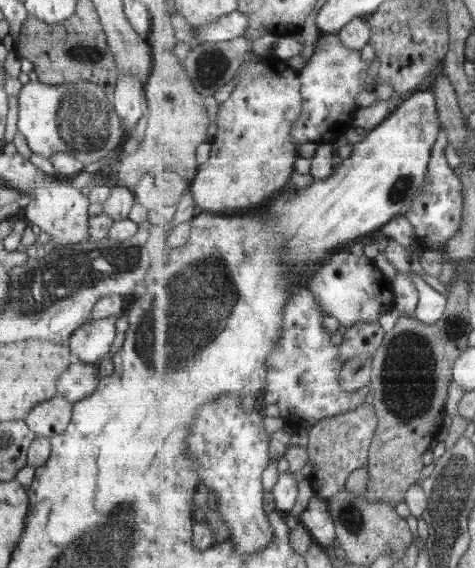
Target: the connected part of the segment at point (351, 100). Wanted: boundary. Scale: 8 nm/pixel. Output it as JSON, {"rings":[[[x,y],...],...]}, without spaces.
{"rings":[[[329,33],[319,37],[318,50],[302,72],[303,94],[305,94],[305,111],[299,121],[293,125],[295,141],[317,144],[334,143],[351,127],[356,127],[359,104],[357,98],[365,90],[374,90],[376,80],[371,83],[372,62],[365,60],[359,49],[347,47],[339,33]]]}

